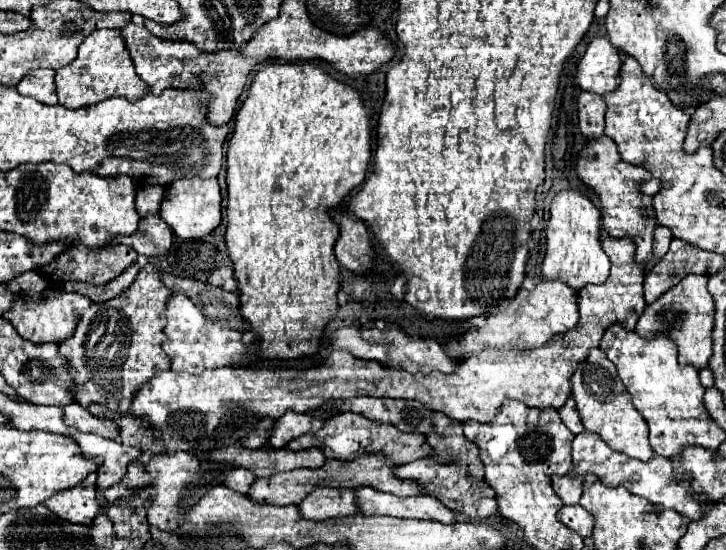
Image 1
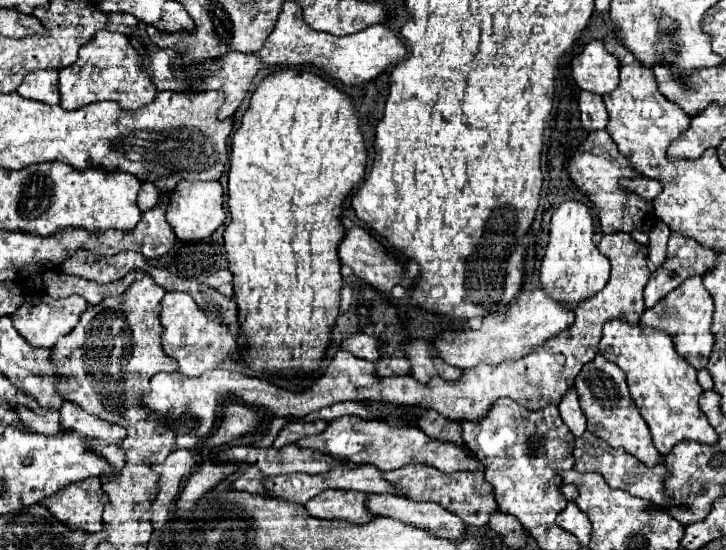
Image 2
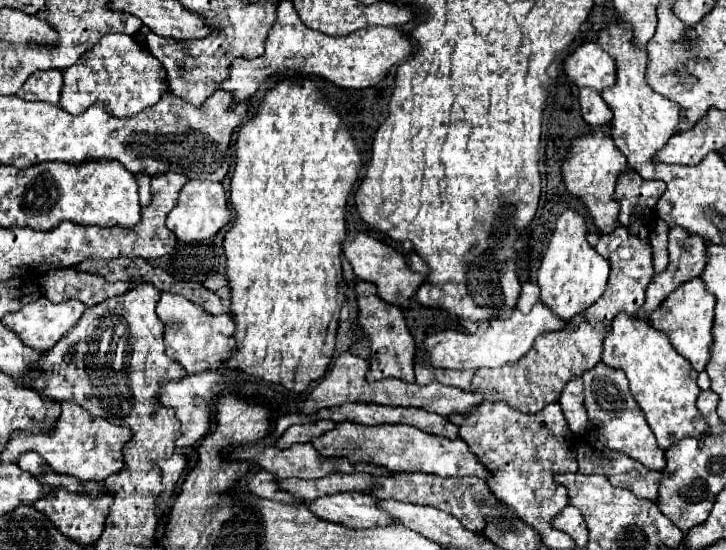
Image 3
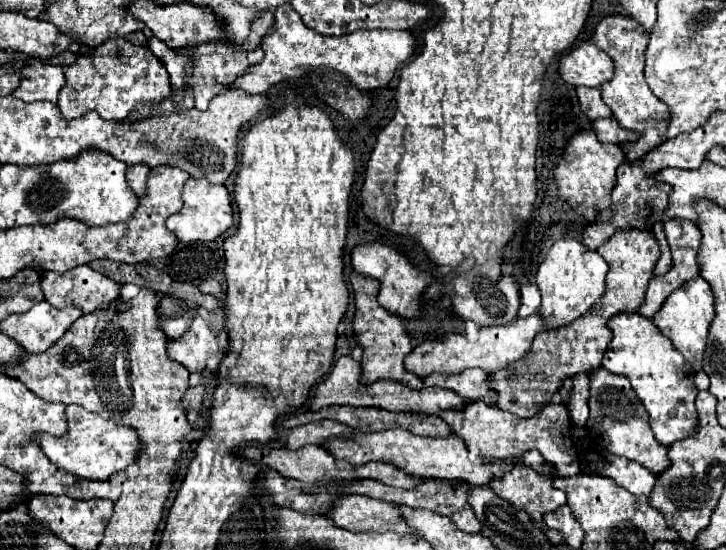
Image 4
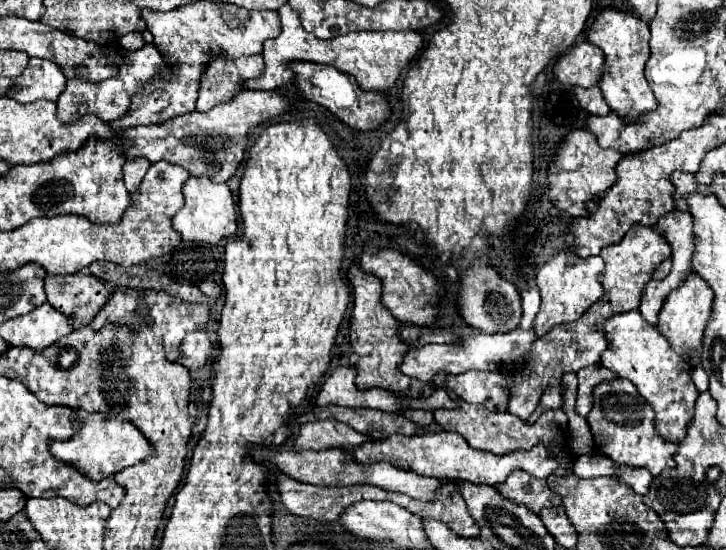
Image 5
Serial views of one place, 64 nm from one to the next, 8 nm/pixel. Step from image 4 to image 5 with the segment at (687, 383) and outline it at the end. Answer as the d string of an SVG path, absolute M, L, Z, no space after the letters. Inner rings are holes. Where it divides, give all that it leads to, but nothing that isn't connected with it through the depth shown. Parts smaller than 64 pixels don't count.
M630 310L630 312L622 312L622 314L616 314L608 320L602 320L598 322L600 324L600 330L606 332L608 336L608 350L602 354L602 366L612 370L614 374L622 376L622 378L628 378L640 392L640 396L652 406L654 414L656 414L656 432L660 438L664 438L666 442L682 442L686 438L686 432L688 432L688 424L692 422L692 416L694 416L694 404L696 404L696 396L698 396L698 390L690 378L690 372L692 372L692 366L688 366L682 356L678 356L672 348L670 348L670 342L656 330L656 326L648 324L638 310Z

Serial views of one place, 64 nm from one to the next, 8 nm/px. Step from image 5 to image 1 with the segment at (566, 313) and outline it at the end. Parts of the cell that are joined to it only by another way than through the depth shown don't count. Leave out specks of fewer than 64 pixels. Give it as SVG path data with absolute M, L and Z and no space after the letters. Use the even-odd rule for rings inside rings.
M560 190L550 206L550 220L546 228L546 256L542 274L546 278L566 280L574 290L586 284L602 284L610 274L610 260L600 246L600 208L580 190Z

